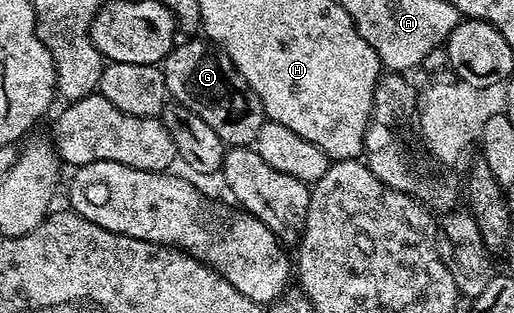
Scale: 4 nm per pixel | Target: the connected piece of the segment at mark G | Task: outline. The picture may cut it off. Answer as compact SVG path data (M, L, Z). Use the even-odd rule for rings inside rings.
M207 40L199 41L181 41L173 45L172 51L163 60L162 69L171 101L180 102L176 104L202 116L202 120L218 132L225 147L252 146L258 136L258 128L262 128L266 121L258 96L223 50Z

